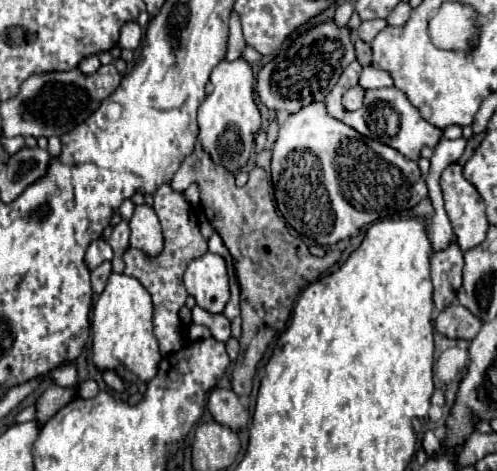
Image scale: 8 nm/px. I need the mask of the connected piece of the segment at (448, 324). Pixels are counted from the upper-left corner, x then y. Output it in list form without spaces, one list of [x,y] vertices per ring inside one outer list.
[[[451,304],[435,318],[435,330],[447,338],[473,340],[481,328],[479,318],[475,318],[461,304]]]

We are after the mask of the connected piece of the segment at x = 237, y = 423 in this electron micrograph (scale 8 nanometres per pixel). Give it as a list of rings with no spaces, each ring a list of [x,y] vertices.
[[[213,388],[211,390],[207,408],[219,424],[223,424],[235,432],[243,430],[251,418],[249,410],[241,404],[237,394],[233,390],[225,390],[225,388]]]

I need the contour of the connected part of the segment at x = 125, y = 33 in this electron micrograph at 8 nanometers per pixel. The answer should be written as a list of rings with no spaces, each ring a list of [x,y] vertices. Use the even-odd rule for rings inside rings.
[[[127,22],[121,28],[121,38],[119,38],[119,48],[129,48],[135,50],[141,42],[141,28],[137,22]]]

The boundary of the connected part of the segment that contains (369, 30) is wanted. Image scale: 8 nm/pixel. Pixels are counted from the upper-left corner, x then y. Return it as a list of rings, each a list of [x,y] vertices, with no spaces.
[[[379,18],[377,20],[363,20],[361,26],[359,26],[359,30],[357,30],[357,36],[361,40],[365,40],[365,42],[371,42],[385,26],[387,26],[387,22],[379,20]]]

